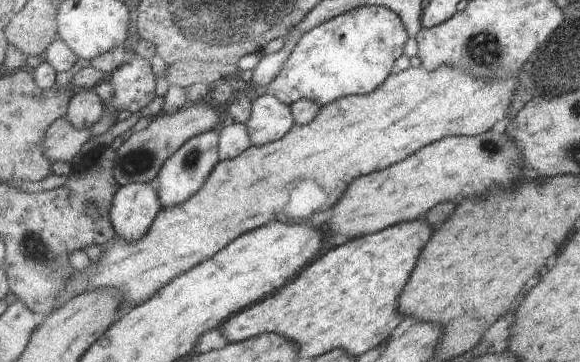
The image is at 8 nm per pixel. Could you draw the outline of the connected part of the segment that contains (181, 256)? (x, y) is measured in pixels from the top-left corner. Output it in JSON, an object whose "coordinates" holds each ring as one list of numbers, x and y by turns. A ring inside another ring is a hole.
{"coordinates":[[421,65,390,75,373,93,344,97,324,106,312,123,296,124,284,139,265,145,252,145,242,156,220,161,202,190,185,203,163,208,142,240,128,243,117,236,112,247,107,247,97,262,90,261,82,271,75,269,74,276,69,278,65,295,50,313,34,312,36,324,45,322,63,303,70,302,74,295,109,288,116,289,125,298,121,301,121,307,126,312,149,301,176,277,215,257,246,233,270,222,308,222,314,213,333,209,345,196,349,186,360,177,405,161,420,149,441,141,446,136,478,136,490,132,498,121,507,117,506,107,510,105,516,83,518,77,510,79,508,83,488,83,470,76,457,66,443,66,430,72],[86,279,87,283,79,291,78,283]]}

